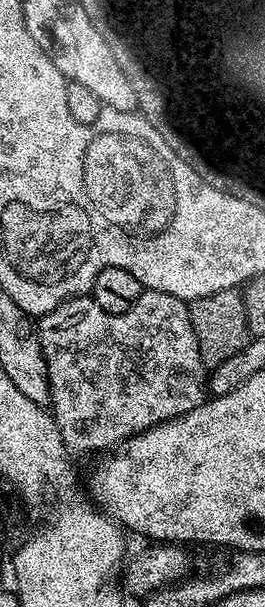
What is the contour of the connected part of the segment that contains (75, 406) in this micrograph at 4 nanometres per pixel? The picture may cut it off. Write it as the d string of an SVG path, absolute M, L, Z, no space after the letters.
M141 289L140 298L130 308L130 312L111 314L102 308L90 296L70 298L58 308L54 308L48 314L41 314L38 318L40 343L48 369L50 380L50 413L55 418L58 428L62 432L62 440L69 451L80 454L92 454L95 450L111 451L128 441L136 434L149 430L151 426L157 426L163 422L169 422L172 418L181 418L186 412L198 408L206 401L206 367L200 355L200 345L194 336L194 328L190 324L189 303L183 302L178 296L170 296L166 292Z

